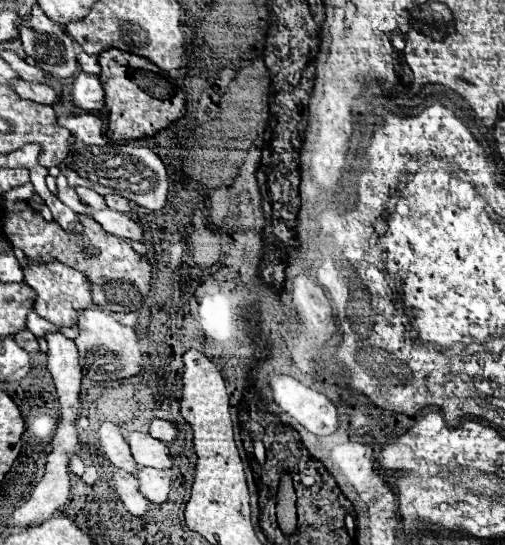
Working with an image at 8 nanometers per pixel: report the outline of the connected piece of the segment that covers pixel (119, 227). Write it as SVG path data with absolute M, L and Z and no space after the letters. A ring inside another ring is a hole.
M88 208L88 210L92 212L92 218L96 218L98 224L106 232L116 234L116 236L124 236L124 238L130 238L130 240L136 240L136 242L146 242L142 226L136 220L132 220L130 214L122 214L122 212L110 210L110 208L100 210L100 212L96 212L92 208Z

